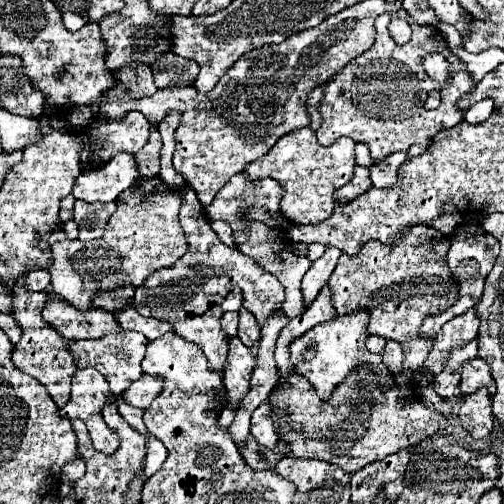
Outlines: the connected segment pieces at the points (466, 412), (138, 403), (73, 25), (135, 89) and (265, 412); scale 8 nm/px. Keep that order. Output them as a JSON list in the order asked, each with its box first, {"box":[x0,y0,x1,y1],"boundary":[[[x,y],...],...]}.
[{"box":[460,388,494,438],"boundary":[[[486,388],[476,390],[474,394],[462,394],[460,396],[460,422],[468,430],[472,438],[484,438],[494,428],[492,418],[492,402]]]},{"box":[128,374,162,408],"boundary":[[[144,374],[128,388],[128,404],[136,408],[148,408],[152,400],[162,392],[162,376]]]},{"box":[62,12,86,32],"boundary":[[[73,12],[62,13],[62,21],[66,30],[75,32],[78,28],[82,28],[86,24],[86,20],[80,14]]]},{"box":[114,62,156,96],"boundary":[[[130,62],[128,66],[114,70],[114,76],[118,78],[118,82],[130,86],[130,92],[136,96],[142,94],[154,94],[156,86],[152,82],[152,70],[148,68],[148,64],[138,64],[138,62]]]},{"box":[252,402,278,446],"boundary":[[[264,402],[252,414],[252,436],[264,446],[274,446],[278,440],[276,430],[272,426],[272,412],[274,412],[272,404]]]}]

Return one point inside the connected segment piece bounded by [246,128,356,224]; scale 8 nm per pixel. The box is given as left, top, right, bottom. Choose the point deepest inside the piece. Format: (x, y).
(310, 172)

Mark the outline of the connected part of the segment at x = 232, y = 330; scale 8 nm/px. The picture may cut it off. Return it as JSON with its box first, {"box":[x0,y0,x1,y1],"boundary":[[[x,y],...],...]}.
{"box":[220,312,238,336],"boundary":[[[224,312],[220,324],[222,324],[222,330],[228,336],[236,336],[236,330],[238,330],[238,312]]]}

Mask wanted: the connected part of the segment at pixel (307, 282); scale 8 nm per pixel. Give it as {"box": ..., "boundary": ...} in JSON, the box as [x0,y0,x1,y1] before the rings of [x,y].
{"box":[302,246,340,306],"boundary":[[[326,246],[326,252],[316,260],[312,262],[310,270],[304,274],[304,280],[302,280],[302,292],[306,296],[306,306],[314,302],[314,298],[318,296],[318,292],[326,286],[338,258],[340,258],[340,250],[338,248],[332,248],[332,246]]]}

